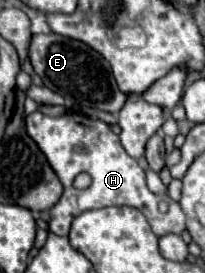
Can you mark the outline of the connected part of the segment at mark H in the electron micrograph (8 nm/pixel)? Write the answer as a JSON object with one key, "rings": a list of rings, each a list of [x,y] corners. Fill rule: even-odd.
{"rings":[[[37,110],[25,118],[25,126],[29,136],[33,136],[37,146],[47,156],[51,168],[57,172],[65,188],[59,202],[49,210],[51,214],[49,230],[53,234],[67,236],[71,230],[71,222],[75,220],[77,214],[85,210],[107,208],[107,206],[133,206],[141,210],[157,236],[181,234],[187,228],[187,216],[181,210],[181,206],[173,202],[167,194],[159,196],[147,188],[145,172],[139,168],[137,160],[131,158],[121,148],[121,142],[117,134],[113,134],[109,124],[101,120],[93,120],[79,112],[67,112],[59,118],[51,118]],[[81,172],[87,172],[93,178],[87,190],[77,190],[73,186],[73,178]]]}

